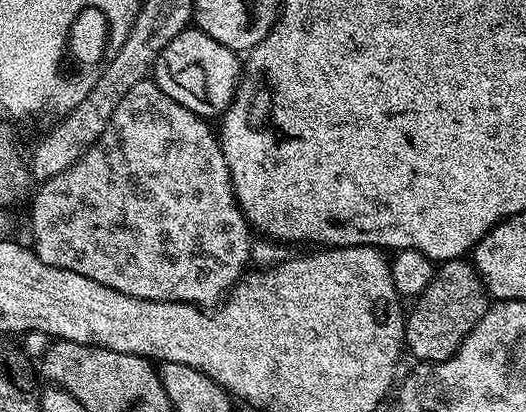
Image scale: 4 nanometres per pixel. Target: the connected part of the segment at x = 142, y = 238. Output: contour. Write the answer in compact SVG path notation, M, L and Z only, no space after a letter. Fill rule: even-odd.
M154 80L133 84L133 88L129 88L129 93L121 99L121 104L117 104L117 109L113 111L109 124L105 124L105 132L101 132L99 139L68 170L47 179L38 189L35 199L33 199L34 194L30 199L30 202L32 201L30 241L33 243L35 255L53 268L81 272L81 276L89 276L89 280L97 280L97 284L105 284L109 288L117 288L117 292L125 292L125 296L137 296L141 300L187 302L190 306L211 308L222 303L230 294L251 262L253 230L235 199L227 158L223 155L223 149L219 147L219 140L212 123L189 112L189 108L177 104L173 96L165 96L165 92L161 92L161 88Z

